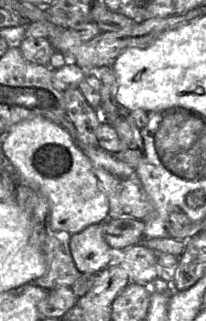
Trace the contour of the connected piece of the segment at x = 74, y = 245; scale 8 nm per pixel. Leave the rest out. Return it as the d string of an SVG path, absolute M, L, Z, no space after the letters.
M103 223L93 224L83 231L73 234L70 240L71 255L76 268L81 273L96 273L108 267L111 263L117 263L116 255L122 250L113 250L105 241Z

